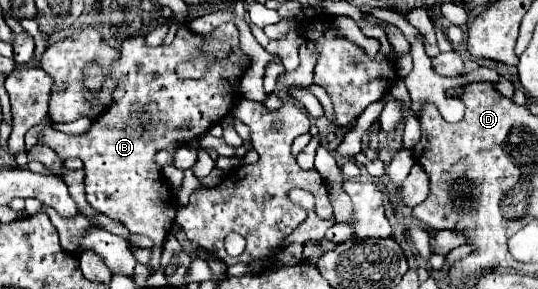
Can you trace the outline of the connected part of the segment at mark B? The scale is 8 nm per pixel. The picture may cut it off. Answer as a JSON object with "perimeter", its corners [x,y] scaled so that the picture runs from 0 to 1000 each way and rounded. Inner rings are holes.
{"perimeter":[[[433,76],[403,90],[388,125],[362,118],[351,90],[340,90],[314,159],[292,166],[270,152],[273,111],[277,104],[262,104],[221,152],[221,201],[217,221],[210,221],[217,304],[210,311],[210,353],[195,381],[195,401],[180,401],[165,450],[147,471],[84,443],[72,464],[72,484],[102,519],[113,554],[136,540],[154,554],[162,699],[173,727],[232,775],[247,810],[270,810],[284,830],[277,934],[288,941],[296,927],[307,817],[314,810],[329,734],[329,678],[318,637],[310,637],[303,581],[288,561],[288,533],[314,505],[336,505],[374,478],[385,464],[388,436],[429,394],[444,339],[452,339],[444,284],[455,249],[441,235],[441,208],[463,208],[463,194],[444,166],[444,111]],[[396,131],[422,131],[433,173],[441,173],[441,201],[429,194],[426,208],[403,215],[374,277],[333,277],[325,228]]]}

